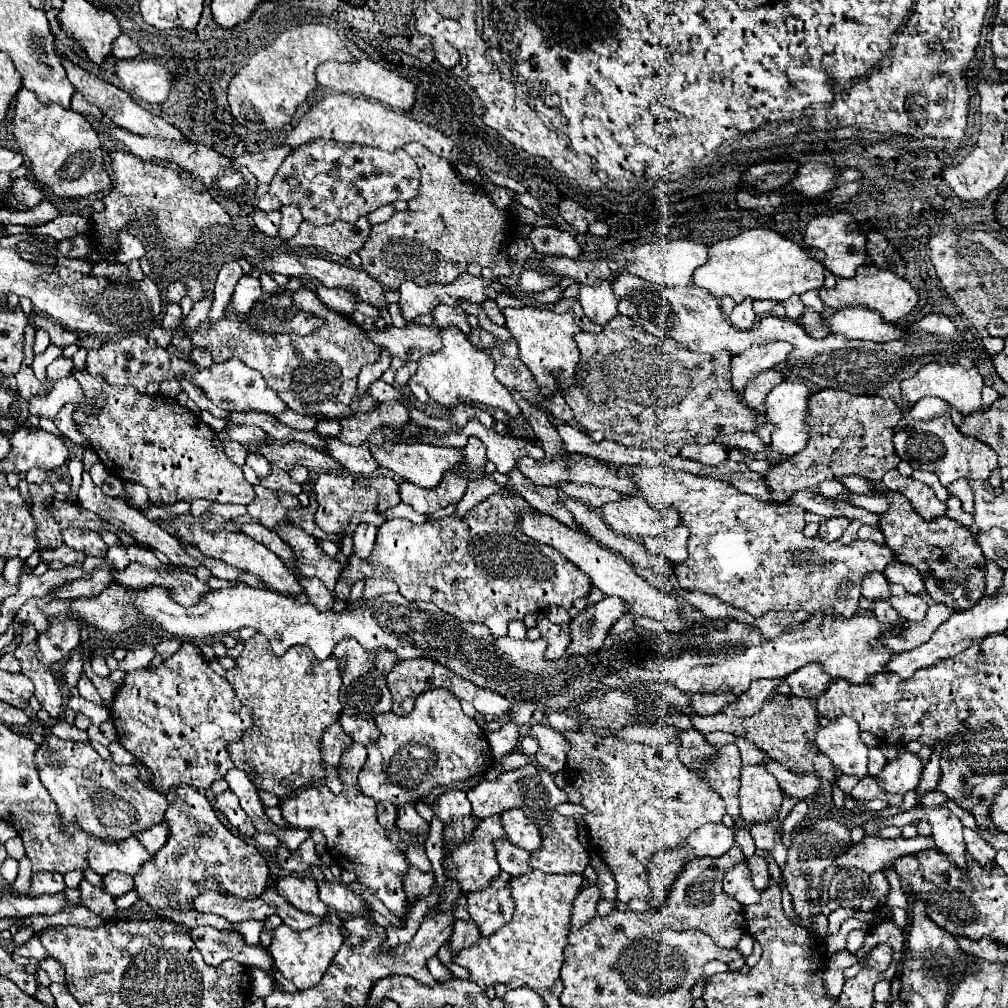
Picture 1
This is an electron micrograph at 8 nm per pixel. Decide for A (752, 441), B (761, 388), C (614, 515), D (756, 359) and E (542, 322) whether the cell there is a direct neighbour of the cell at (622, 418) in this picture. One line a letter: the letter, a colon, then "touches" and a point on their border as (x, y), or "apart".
A: touches (735, 432)
B: touches (750, 406)
C: apart
D: touches (731, 378)
E: touches (578, 361)

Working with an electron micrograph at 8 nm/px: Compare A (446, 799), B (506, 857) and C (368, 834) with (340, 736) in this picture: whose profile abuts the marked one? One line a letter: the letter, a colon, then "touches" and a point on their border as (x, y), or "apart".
A: apart
B: apart
C: touches (343, 752)

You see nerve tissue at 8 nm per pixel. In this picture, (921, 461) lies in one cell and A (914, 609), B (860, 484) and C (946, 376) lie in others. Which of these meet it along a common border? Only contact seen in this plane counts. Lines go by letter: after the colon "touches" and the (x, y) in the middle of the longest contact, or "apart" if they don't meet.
A: apart
B: apart
C: touches (934, 396)

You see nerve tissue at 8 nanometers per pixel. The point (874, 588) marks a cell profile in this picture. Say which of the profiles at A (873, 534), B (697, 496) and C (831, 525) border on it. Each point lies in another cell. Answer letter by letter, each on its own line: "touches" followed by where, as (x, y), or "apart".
A: apart
B: touches (864, 575)
C: apart

